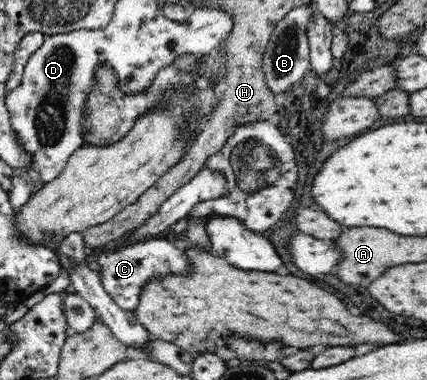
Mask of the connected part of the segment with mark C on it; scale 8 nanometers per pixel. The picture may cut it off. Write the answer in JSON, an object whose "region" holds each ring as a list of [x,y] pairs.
{"region":[[[164,237],[151,238],[138,244],[117,246],[111,245],[94,251],[92,258],[96,258],[101,265],[101,277],[105,292],[123,310],[135,310],[139,304],[142,288],[152,278],[181,274],[188,269],[187,258],[181,249],[177,249]]]}

